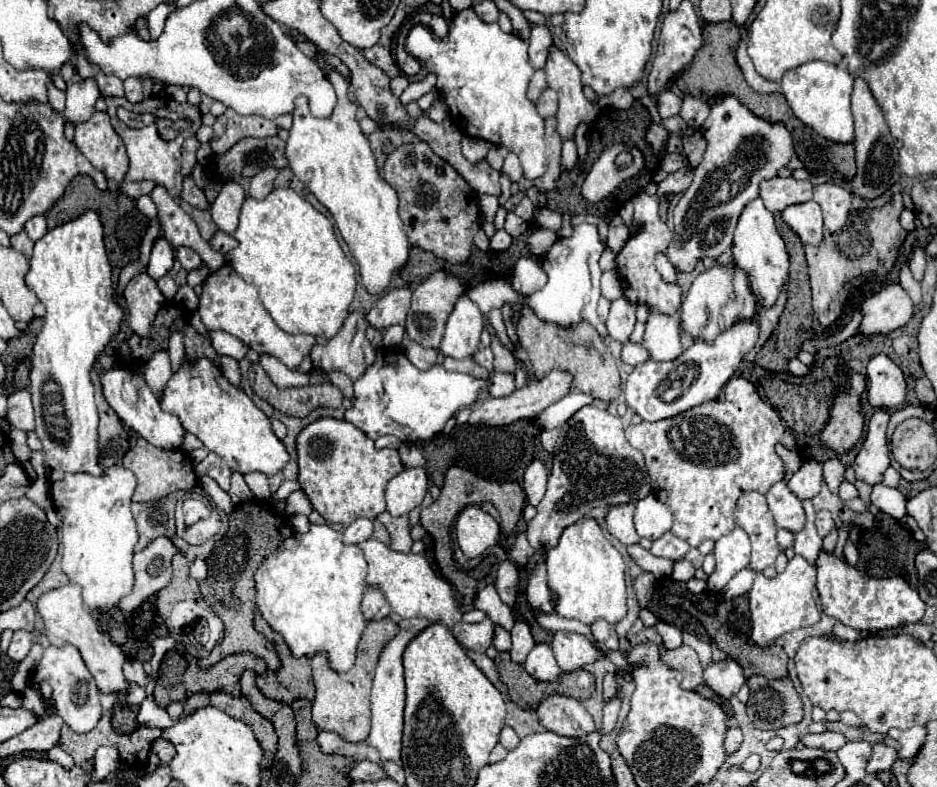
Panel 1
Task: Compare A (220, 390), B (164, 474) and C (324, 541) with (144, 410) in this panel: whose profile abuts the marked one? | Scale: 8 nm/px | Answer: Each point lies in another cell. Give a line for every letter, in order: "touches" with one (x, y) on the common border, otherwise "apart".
A: touches (171, 413)
B: touches (156, 445)
C: apart

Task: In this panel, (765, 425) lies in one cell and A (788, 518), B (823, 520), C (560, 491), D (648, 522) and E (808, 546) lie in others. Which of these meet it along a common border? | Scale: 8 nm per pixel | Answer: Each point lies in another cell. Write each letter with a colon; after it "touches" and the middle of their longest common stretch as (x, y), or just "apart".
A: touches (772, 485)
B: apart
C: touches (643, 459)
D: touches (667, 507)
E: apart

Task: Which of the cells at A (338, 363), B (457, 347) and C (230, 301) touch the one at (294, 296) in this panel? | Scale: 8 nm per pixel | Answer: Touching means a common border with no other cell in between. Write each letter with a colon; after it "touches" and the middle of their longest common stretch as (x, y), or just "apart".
A: touches (340, 327)
B: apart
C: touches (263, 304)

